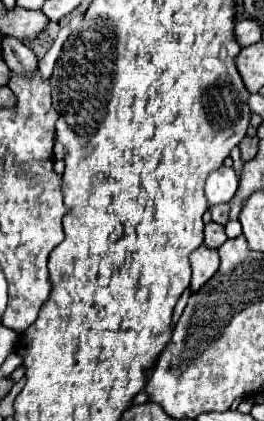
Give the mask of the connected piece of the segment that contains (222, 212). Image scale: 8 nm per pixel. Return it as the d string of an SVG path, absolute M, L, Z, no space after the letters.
M213 205L211 213L213 213L213 221L217 221L221 225L227 225L227 221L229 221L229 205Z

